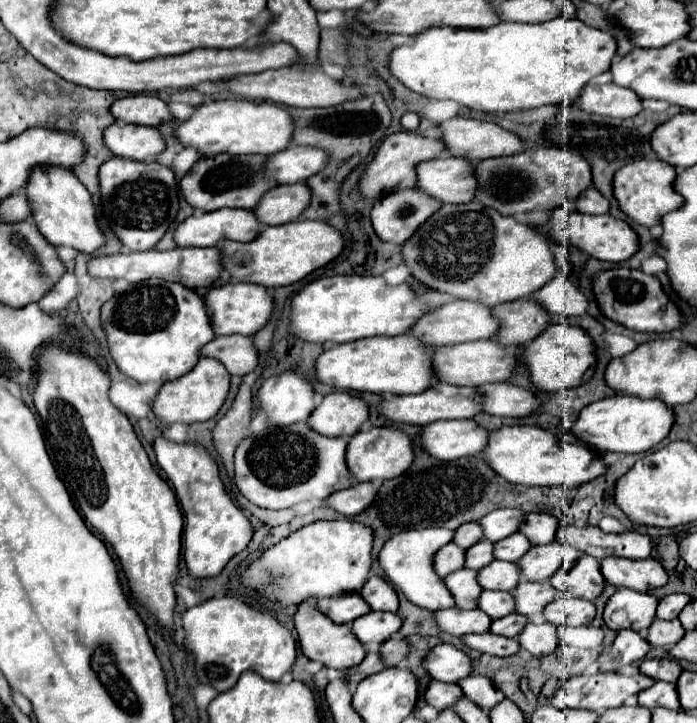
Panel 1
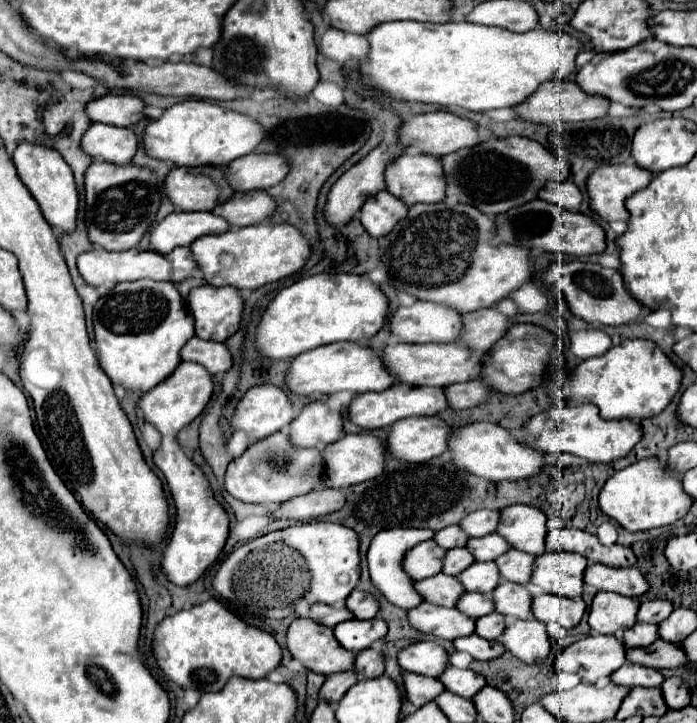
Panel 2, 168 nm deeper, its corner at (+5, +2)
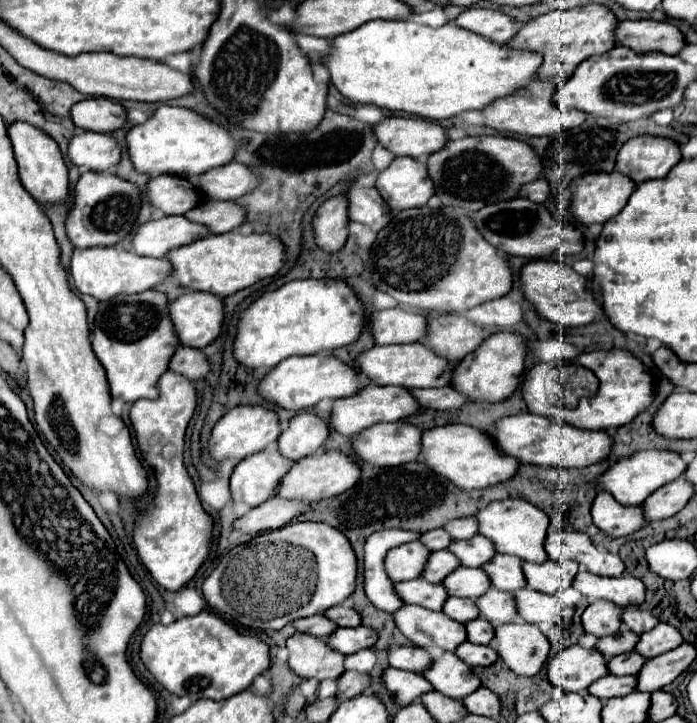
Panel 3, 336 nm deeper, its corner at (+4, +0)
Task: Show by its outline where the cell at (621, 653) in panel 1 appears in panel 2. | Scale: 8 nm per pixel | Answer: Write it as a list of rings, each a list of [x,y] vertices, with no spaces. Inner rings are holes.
[[[587,635],[569,645],[557,657],[557,671],[575,671],[583,681],[595,683],[597,679],[611,677],[625,661],[625,643],[615,635]]]

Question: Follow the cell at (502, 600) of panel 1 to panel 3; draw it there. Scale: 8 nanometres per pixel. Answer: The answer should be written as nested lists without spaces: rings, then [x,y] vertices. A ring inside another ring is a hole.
[[[448,597],[442,613],[448,615],[450,619],[458,621],[458,623],[468,623],[472,619],[478,617],[478,607],[474,605],[472,599],[460,599],[460,597]]]

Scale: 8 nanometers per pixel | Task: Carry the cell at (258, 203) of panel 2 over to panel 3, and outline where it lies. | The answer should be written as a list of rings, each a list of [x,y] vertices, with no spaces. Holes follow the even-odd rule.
[[[206,199],[194,209],[190,209],[184,217],[194,223],[206,225],[208,231],[216,235],[216,233],[228,233],[228,231],[238,229],[244,221],[244,209],[232,201],[228,203],[228,201]]]

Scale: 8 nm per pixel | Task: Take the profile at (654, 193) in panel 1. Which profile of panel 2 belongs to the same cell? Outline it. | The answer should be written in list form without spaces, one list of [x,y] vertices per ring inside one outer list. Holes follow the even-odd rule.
[[[605,165],[595,169],[587,179],[591,207],[605,221],[627,221],[625,201],[651,183],[651,171],[639,165]]]

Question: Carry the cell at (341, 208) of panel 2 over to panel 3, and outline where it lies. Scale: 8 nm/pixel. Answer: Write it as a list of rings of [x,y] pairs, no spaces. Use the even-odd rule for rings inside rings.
[[[344,195],[324,201],[312,219],[316,245],[328,253],[340,251],[348,237],[348,223],[350,219]]]

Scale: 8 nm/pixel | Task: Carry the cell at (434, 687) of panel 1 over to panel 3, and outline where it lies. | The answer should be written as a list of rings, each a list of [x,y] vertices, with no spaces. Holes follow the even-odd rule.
[[[394,667],[384,669],[382,683],[388,689],[388,693],[392,695],[392,701],[398,703],[398,707],[408,705],[410,701],[418,699],[422,693],[428,693],[434,689],[420,673],[400,671]]]

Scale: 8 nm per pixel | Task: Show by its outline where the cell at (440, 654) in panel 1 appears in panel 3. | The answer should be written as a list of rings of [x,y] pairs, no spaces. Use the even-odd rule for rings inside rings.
[[[402,645],[402,647],[390,647],[388,649],[388,663],[390,663],[390,667],[396,667],[396,669],[422,673],[424,669],[428,669],[430,661],[432,661],[430,653],[422,647]]]

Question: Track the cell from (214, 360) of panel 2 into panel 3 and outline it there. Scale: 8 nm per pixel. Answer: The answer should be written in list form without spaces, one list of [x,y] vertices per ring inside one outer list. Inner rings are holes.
[[[178,347],[174,357],[170,359],[168,369],[178,375],[184,375],[190,381],[198,381],[210,373],[210,363],[202,351]]]

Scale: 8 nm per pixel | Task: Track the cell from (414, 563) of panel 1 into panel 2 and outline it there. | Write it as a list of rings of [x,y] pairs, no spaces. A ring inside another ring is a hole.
[[[393,527],[393,529],[385,529],[379,531],[369,547],[367,553],[367,561],[369,561],[369,573],[371,573],[371,581],[373,585],[397,607],[401,609],[413,609],[417,605],[421,605],[425,599],[421,599],[421,595],[415,589],[415,581],[405,573],[403,569],[403,559],[407,555],[409,549],[413,549],[415,545],[419,545],[421,541],[433,539],[433,531],[431,529],[409,529],[409,527]]]

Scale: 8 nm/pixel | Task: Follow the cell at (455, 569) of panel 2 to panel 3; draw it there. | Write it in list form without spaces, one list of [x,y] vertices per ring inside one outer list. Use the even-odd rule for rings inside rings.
[[[434,551],[434,553],[430,553],[430,557],[426,561],[422,579],[428,583],[440,583],[458,565],[460,565],[458,559],[450,551]]]

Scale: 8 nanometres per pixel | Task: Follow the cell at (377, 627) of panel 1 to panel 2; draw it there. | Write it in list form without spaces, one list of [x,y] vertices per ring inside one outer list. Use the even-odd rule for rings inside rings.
[[[379,615],[373,619],[351,619],[343,621],[335,627],[335,637],[337,641],[349,649],[349,651],[363,651],[371,647],[377,639],[383,639],[387,635],[387,623]]]

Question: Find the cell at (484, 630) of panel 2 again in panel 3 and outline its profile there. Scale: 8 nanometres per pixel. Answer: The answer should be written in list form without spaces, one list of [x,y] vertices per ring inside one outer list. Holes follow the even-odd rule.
[[[480,617],[466,623],[466,639],[476,643],[476,645],[488,645],[494,639],[494,627],[488,621],[482,621]]]

